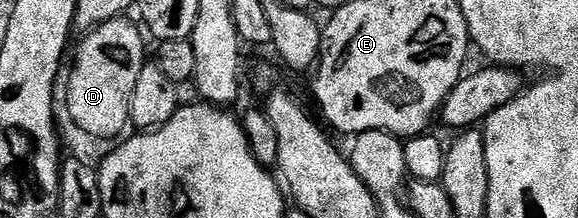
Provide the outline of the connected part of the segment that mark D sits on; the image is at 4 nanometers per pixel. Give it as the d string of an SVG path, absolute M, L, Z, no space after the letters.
M121 18L98 25L81 39L68 76L68 116L88 136L108 140L129 127L130 98L146 63L145 33L137 28L128 18Z

